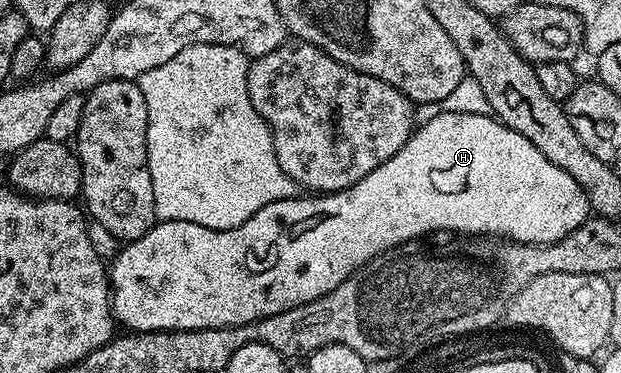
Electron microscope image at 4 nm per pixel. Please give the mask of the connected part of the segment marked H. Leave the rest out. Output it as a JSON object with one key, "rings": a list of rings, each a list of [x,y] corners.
{"rings":[[[444,112],[432,120],[421,123],[406,141],[404,148],[396,152],[396,156],[380,164],[380,168],[368,172],[368,176],[364,176],[364,180],[360,180],[355,186],[350,186],[346,190],[337,190],[334,194],[302,197],[276,200],[260,208],[256,216],[244,220],[244,224],[227,230],[204,228],[200,224],[188,224],[184,220],[155,221],[154,227],[144,232],[144,236],[140,236],[134,242],[125,243],[119,249],[117,256],[109,263],[108,277],[115,319],[121,325],[123,322],[127,331],[140,334],[157,330],[203,330],[204,328],[248,324],[297,306],[303,306],[312,300],[320,300],[320,296],[328,296],[328,292],[332,292],[332,288],[340,288],[340,284],[344,284],[344,280],[348,280],[352,272],[356,272],[376,256],[388,252],[393,246],[410,242],[414,238],[425,238],[437,235],[439,232],[449,232],[454,236],[497,236],[510,238],[513,242],[552,244],[568,236],[576,228],[580,228],[580,224],[586,221],[591,213],[590,202],[580,188],[580,184],[576,184],[576,180],[572,180],[572,176],[564,172],[564,168],[556,168],[556,164],[552,164],[552,160],[548,160],[548,156],[544,156],[544,152],[540,152],[540,148],[536,148],[532,140],[520,136],[520,132],[508,128],[489,114],[461,114],[460,112]]]}

